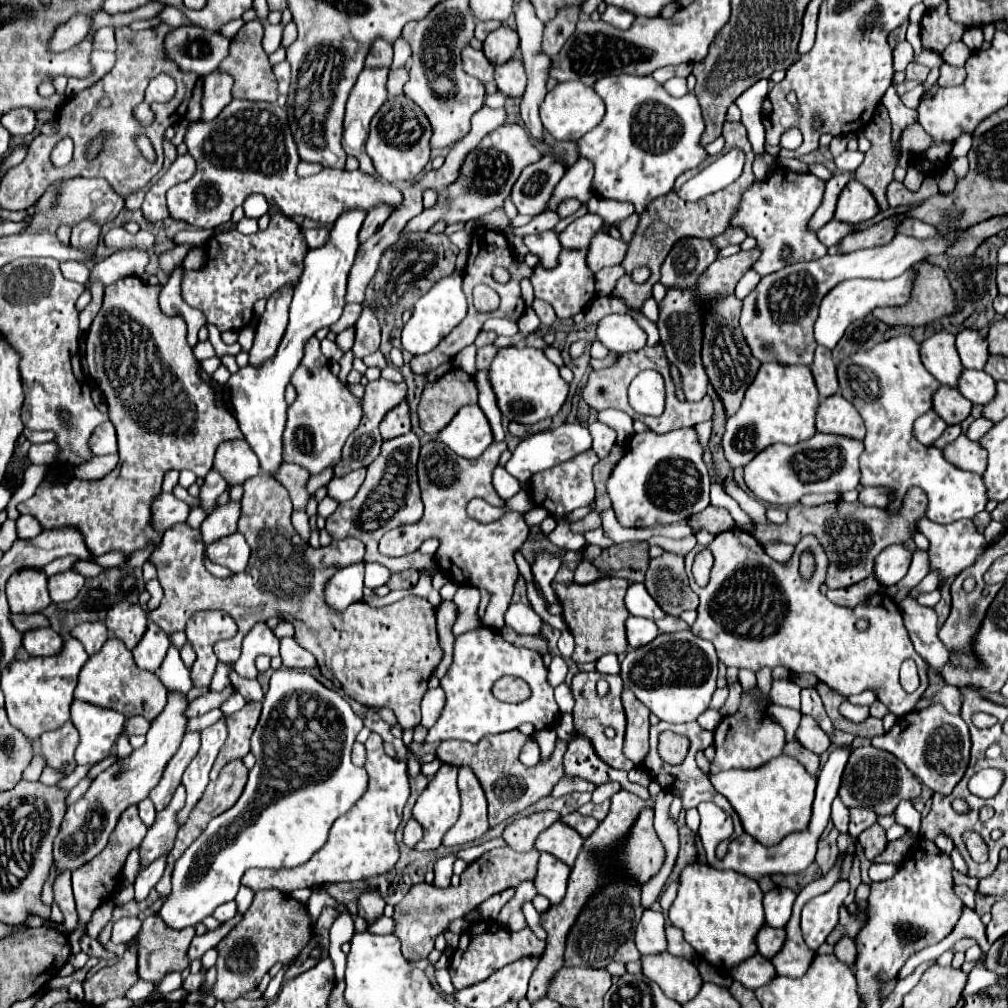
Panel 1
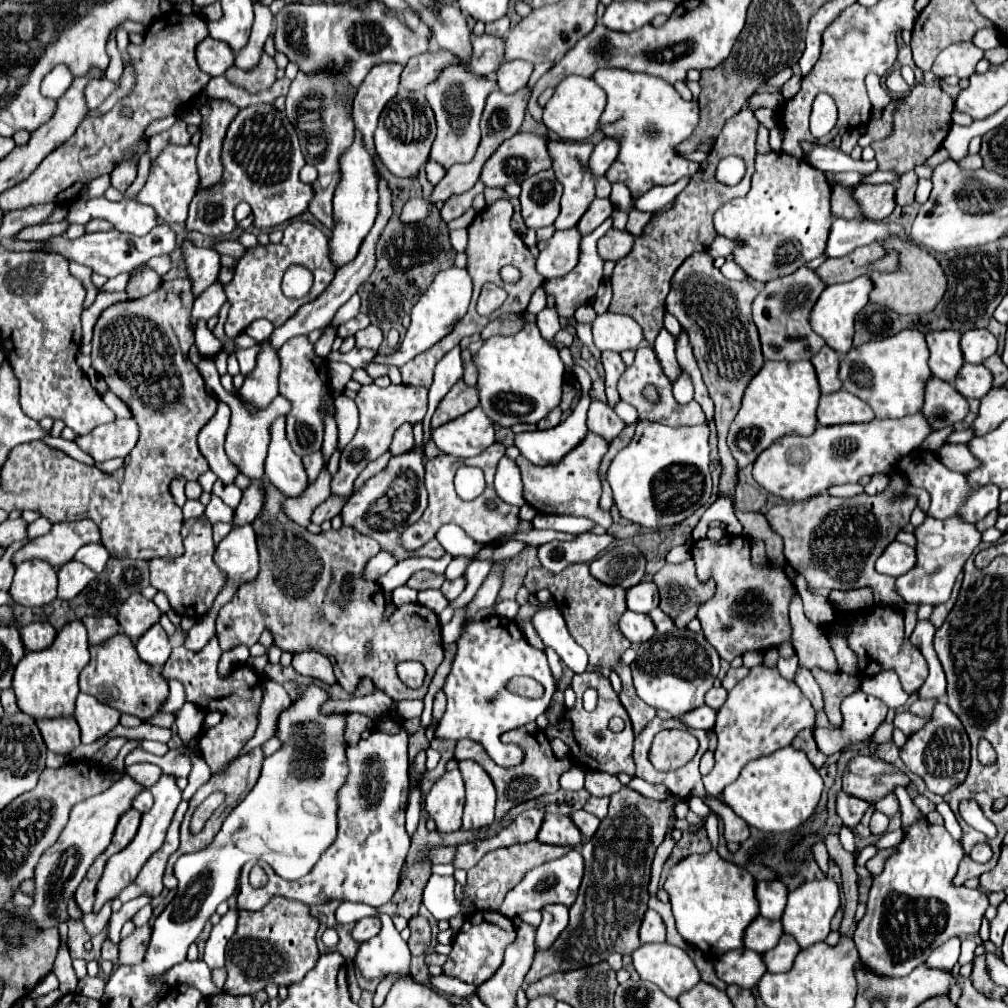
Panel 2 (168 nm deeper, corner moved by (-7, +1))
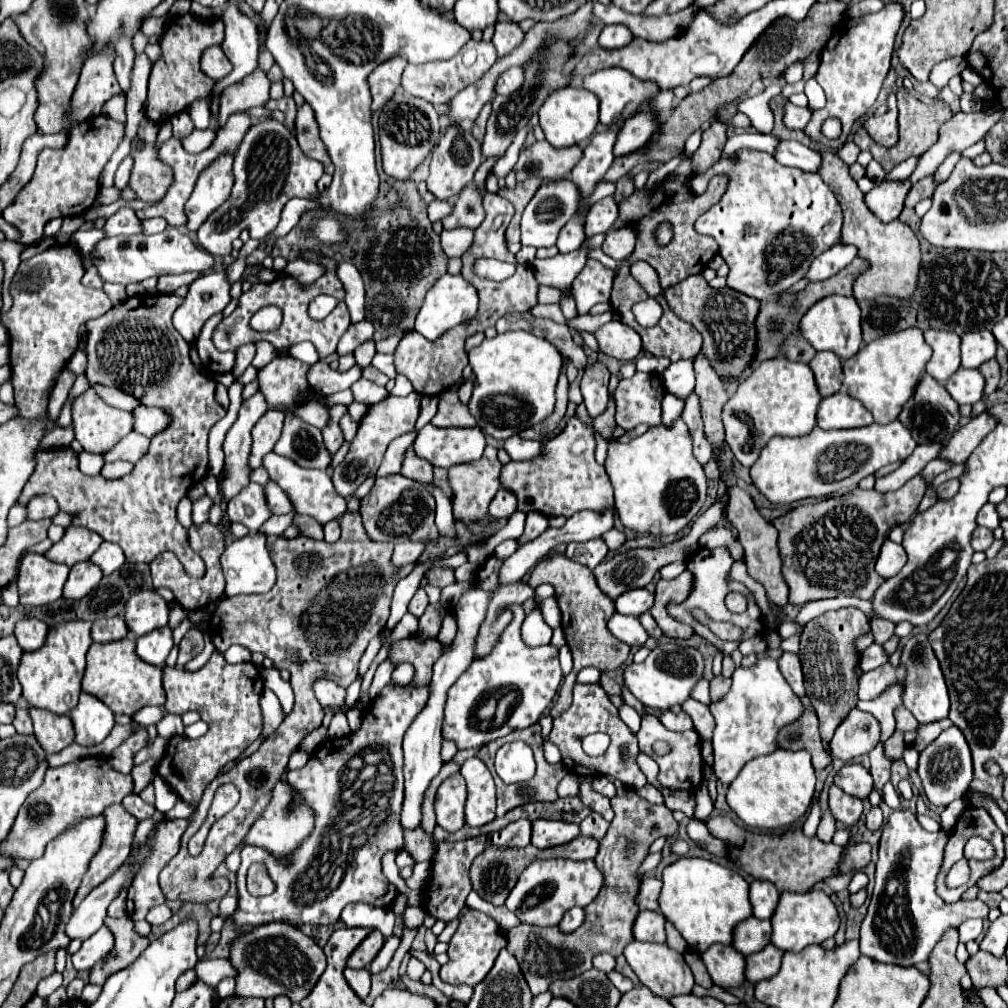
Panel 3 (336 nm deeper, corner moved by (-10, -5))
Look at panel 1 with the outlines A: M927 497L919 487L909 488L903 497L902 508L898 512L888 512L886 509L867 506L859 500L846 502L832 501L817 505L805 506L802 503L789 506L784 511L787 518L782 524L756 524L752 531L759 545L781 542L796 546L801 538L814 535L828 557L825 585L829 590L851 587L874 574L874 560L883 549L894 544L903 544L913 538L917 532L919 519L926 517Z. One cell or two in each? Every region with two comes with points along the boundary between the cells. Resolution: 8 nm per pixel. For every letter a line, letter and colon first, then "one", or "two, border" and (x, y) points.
A: one

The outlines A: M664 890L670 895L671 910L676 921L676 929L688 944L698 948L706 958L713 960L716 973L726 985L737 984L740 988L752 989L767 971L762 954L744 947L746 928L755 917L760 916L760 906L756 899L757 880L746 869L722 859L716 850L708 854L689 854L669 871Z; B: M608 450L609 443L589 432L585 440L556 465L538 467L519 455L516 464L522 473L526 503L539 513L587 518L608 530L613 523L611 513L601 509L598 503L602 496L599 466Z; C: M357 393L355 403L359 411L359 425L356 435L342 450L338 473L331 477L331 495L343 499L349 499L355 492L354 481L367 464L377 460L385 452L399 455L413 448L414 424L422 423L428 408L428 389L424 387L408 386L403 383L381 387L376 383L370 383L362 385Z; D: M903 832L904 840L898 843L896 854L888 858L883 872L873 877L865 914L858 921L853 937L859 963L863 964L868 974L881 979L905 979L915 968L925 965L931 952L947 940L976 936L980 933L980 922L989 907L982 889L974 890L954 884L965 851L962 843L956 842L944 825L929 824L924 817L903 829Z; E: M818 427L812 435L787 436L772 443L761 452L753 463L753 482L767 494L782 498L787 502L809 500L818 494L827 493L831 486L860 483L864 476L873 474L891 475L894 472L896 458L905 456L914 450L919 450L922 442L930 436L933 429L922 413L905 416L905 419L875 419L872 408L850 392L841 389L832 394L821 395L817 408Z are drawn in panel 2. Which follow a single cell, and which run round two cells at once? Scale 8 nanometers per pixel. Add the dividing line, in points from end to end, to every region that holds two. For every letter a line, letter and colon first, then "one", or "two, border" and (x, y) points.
A: two, border (744, 947), (730, 950), (714, 962)
B: one
C: two, border (413, 424), (410, 421), (404, 422), (392, 434), (389, 450)
D: one
E: two, border (875, 419), (859, 423), (819, 425)

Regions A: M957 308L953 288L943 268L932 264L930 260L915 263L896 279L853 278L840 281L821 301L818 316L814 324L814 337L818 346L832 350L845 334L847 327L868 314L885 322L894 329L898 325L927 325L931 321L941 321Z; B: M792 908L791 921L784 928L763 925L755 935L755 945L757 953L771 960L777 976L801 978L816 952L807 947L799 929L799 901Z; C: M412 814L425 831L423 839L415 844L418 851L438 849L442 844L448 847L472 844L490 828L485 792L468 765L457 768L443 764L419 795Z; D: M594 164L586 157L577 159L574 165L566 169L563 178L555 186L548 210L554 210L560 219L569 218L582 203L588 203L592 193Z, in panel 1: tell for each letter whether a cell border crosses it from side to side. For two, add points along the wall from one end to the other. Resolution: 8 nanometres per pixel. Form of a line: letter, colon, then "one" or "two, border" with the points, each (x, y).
A: two, border (913, 266), (915, 280), (906, 302), (897, 306), (878, 306), (871, 313)
B: two, border (784, 927), (784, 943), (771, 959)
C: two, border (458, 768), (459, 814), (454, 823), (442, 836), (442, 843)
D: two, border (581, 203), (573, 197), (567, 197), (554, 210)

